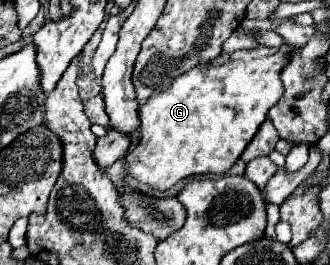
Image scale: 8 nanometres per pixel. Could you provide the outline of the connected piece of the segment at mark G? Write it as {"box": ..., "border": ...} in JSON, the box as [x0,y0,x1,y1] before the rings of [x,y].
{"box":[123,46,295,190],"border":[[[259,46],[257,50],[243,50],[235,54],[219,54],[213,64],[193,68],[191,72],[173,80],[171,88],[157,92],[139,108],[139,130],[135,132],[135,142],[129,146],[123,162],[129,176],[137,182],[147,184],[155,190],[169,190],[177,182],[197,176],[197,174],[215,174],[223,176],[231,170],[237,158],[243,154],[257,128],[267,120],[267,112],[283,96],[283,86],[279,72],[287,64],[289,52],[295,48],[267,48]]]}

